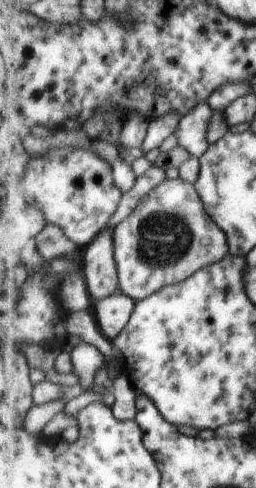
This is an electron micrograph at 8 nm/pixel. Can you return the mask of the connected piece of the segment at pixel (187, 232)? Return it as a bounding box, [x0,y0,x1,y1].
[116,177,230,302]

